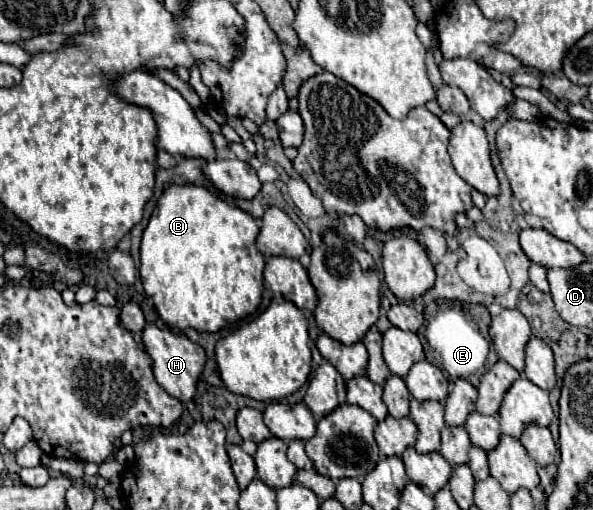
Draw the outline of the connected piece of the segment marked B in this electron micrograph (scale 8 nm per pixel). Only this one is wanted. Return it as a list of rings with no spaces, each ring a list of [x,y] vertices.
[[[167,185],[167,189],[163,191],[163,195],[159,197],[157,201],[157,209],[153,211],[151,219],[149,219],[149,225],[145,227],[143,231],[143,241],[141,241],[141,267],[139,267],[139,273],[141,273],[141,279],[143,279],[143,289],[145,293],[153,299],[155,303],[155,309],[157,313],[161,315],[161,319],[171,325],[171,327],[179,327],[179,329],[185,329],[185,327],[191,327],[199,333],[207,331],[207,333],[217,333],[219,329],[235,323],[237,319],[243,319],[245,315],[253,313],[259,303],[261,303],[261,291],[263,291],[263,267],[265,267],[265,257],[257,251],[255,247],[255,237],[259,233],[259,227],[257,227],[257,221],[241,211],[239,207],[235,205],[229,205],[227,201],[219,199],[217,195],[213,195],[211,191],[207,191],[203,185]]]

